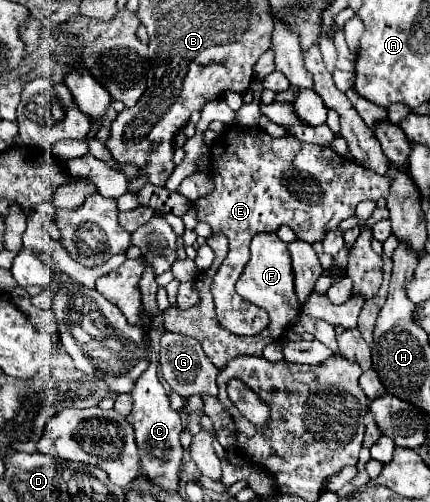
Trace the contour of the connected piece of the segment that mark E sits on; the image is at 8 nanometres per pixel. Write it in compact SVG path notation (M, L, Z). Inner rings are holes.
M230 125L214 139L210 147L210 169L212 169L214 189L206 197L198 199L194 203L194 209L196 209L198 221L206 221L214 233L222 233L230 241L230 253L220 265L218 273L214 275L212 295L214 295L214 305L216 305L216 315L220 325L236 335L258 335L270 323L268 313L264 309L242 299L234 289L234 283L242 275L242 269L246 267L246 261L250 257L248 247L254 233L278 231L280 225L288 225L296 233L296 237L302 241L308 241L308 243L322 241L330 229L338 227L344 219L354 215L356 205L360 201L368 201L368 199L378 201L380 197L386 197L388 185L390 185L390 179L362 167L360 163L354 163L342 155L336 155L330 147L302 143L296 137L274 139L260 127L242 127L242 125Z

